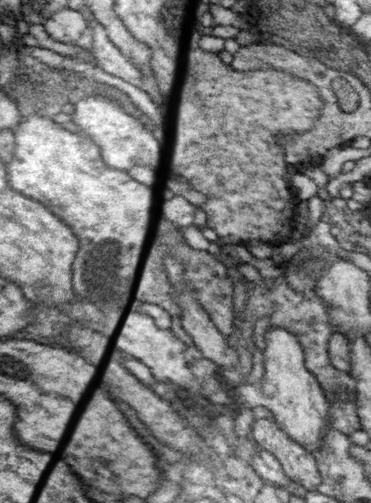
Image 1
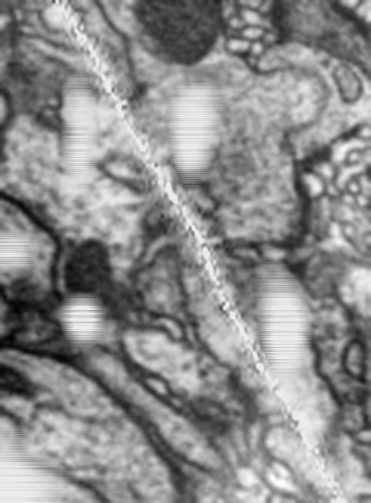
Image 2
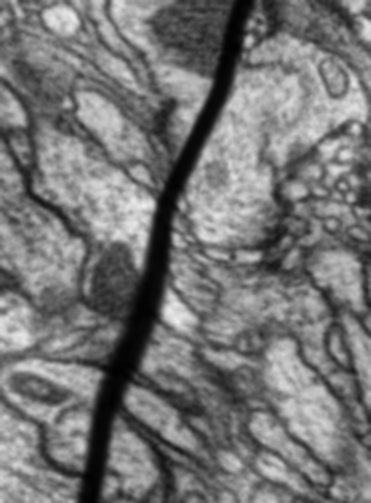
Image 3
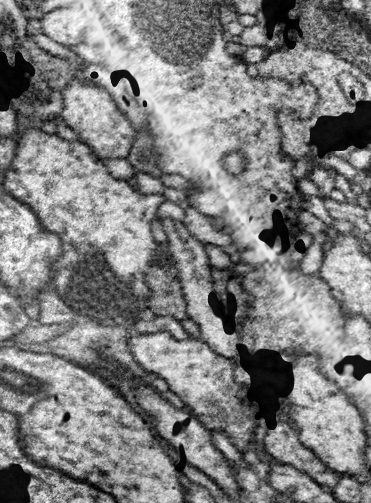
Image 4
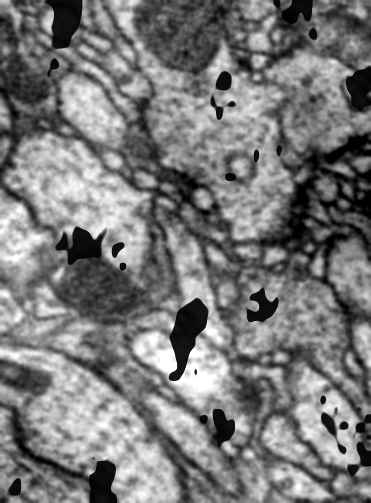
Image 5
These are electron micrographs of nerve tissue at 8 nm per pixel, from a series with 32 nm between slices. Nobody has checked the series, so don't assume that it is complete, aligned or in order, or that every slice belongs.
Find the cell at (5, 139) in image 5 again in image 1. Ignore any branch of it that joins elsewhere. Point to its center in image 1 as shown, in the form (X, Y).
(2, 139)

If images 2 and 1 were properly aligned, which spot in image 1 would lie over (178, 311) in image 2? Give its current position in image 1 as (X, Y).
(164, 300)

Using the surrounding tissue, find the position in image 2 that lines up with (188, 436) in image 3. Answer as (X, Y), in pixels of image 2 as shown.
(213, 455)

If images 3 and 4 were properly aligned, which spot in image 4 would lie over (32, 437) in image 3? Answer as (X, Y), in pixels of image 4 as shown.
(7, 428)

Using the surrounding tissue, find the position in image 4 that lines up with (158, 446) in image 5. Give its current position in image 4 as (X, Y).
(162, 452)

